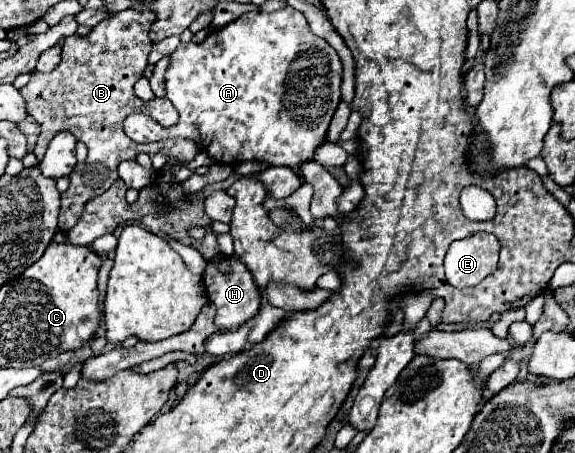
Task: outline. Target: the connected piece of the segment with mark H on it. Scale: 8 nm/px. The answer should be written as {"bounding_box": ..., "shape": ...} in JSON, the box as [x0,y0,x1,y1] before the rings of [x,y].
{"bounding_box":[203,257,259,331],"shape":[[[227,257],[231,269],[229,273],[223,273],[219,271],[217,267],[217,261],[209,261],[207,263],[207,269],[203,273],[203,283],[205,283],[205,291],[207,291],[207,299],[217,307],[217,315],[215,315],[215,325],[219,329],[225,329],[225,331],[231,331],[231,329],[237,329],[239,325],[243,325],[245,321],[249,321],[253,315],[257,315],[259,311],[259,291],[255,287],[255,281],[251,277],[251,273],[247,273],[245,265],[235,257]]]}

